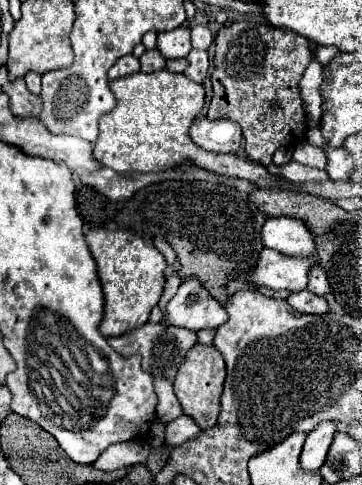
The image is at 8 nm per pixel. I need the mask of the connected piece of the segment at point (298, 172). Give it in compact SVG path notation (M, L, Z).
M288 162L286 166L274 166L270 164L266 168L270 174L282 174L292 182L326 182L328 174L326 170L318 170L318 168L310 168L310 166L302 166L298 162Z

